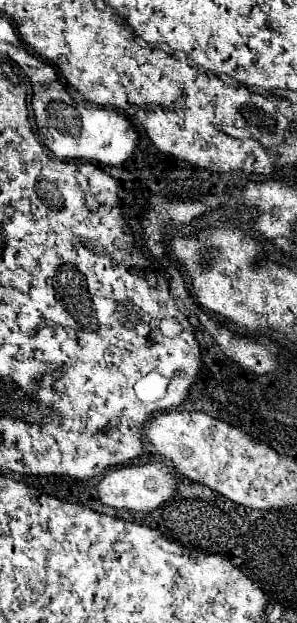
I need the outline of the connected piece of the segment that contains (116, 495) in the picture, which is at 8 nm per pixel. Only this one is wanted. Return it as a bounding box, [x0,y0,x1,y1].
[95,462,175,512]

